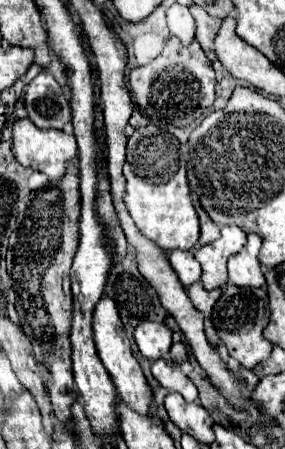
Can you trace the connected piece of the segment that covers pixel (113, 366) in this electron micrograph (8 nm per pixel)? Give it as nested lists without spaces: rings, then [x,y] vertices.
[[[106,296],[106,298],[100,298],[100,302],[96,304],[94,308],[94,316],[92,316],[92,328],[94,328],[94,342],[96,342],[96,350],[98,350],[98,356],[102,360],[102,364],[106,366],[118,394],[124,398],[126,404],[130,404],[136,412],[140,414],[148,414],[150,408],[152,408],[152,392],[146,384],[146,378],[142,374],[142,368],[140,364],[136,362],[136,358],[132,356],[132,350],[130,350],[130,342],[124,334],[124,326],[122,326],[122,320],[120,320],[120,314],[116,312],[116,304]]]

